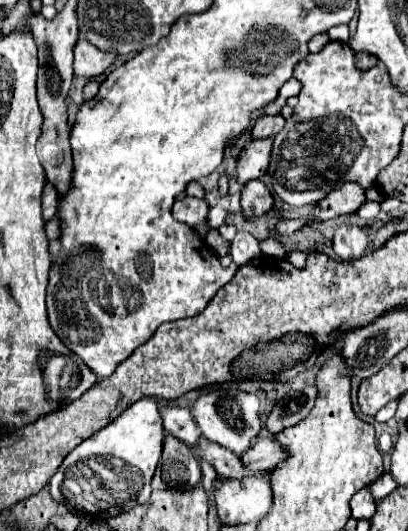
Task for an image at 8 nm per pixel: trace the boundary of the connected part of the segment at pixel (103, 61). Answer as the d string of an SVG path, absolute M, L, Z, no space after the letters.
M82 40L74 48L74 74L86 76L86 78L100 76L102 72L106 72L110 68L114 58L116 58L114 54L102 52L96 46L92 46L90 42Z

